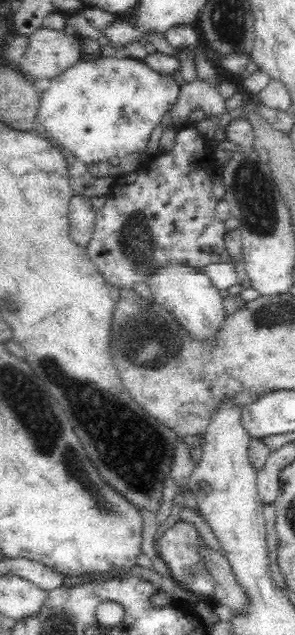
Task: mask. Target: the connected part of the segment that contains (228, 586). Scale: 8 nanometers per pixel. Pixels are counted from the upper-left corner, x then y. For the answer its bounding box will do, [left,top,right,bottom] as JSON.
[202,547,249,616]

